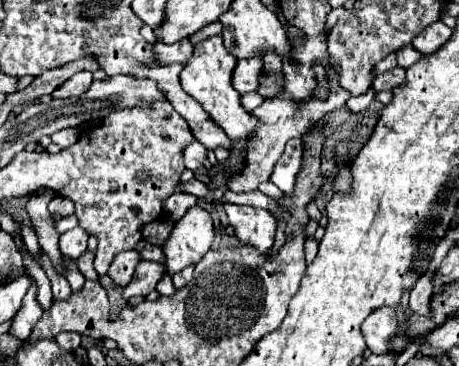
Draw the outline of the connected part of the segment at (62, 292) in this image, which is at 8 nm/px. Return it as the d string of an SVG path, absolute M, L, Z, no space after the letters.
M42 252L42 254L40 254L40 258L36 258L36 262L42 266L42 270L46 272L46 276L50 278L54 296L56 296L56 298L68 298L68 294L72 294L72 288L70 288L68 280L56 272L56 268L54 268L54 266L52 266L52 262L50 262L50 258Z

